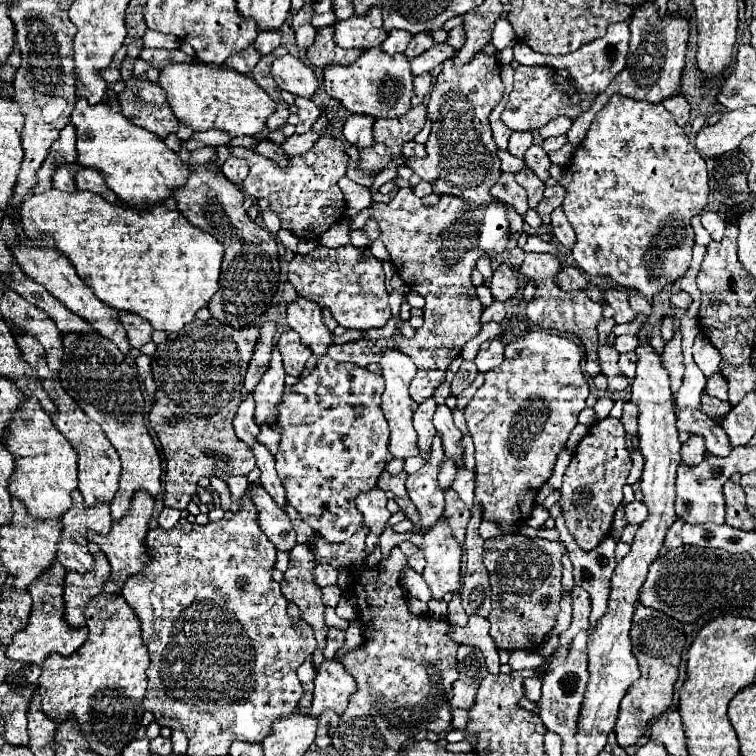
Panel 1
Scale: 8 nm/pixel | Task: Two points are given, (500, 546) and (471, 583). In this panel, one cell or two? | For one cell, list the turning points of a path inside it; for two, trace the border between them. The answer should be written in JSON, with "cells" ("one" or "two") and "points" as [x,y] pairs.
{"cells":"two","points":[[485,541],[483,563],[484,566],[488,569],[489,581],[491,584],[491,612],[490,615],[487,617]]}

